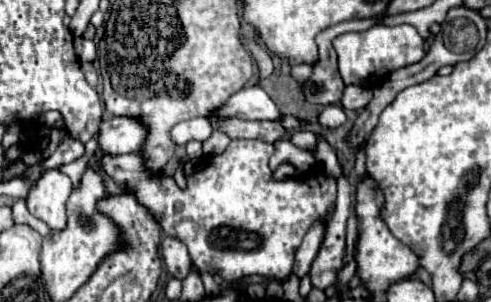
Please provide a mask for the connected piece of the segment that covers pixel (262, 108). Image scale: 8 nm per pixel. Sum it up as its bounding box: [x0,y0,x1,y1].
[208,87,280,121]

